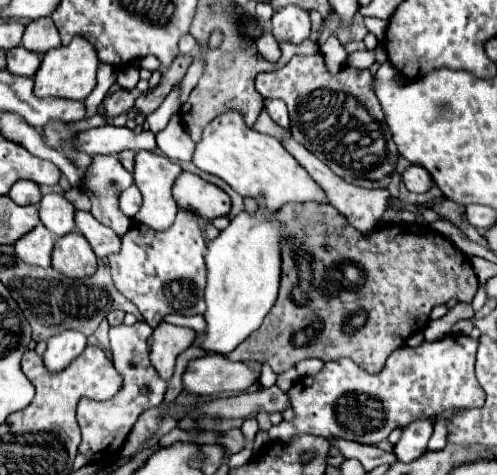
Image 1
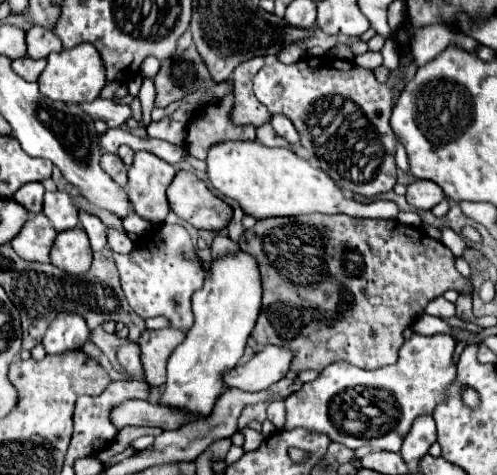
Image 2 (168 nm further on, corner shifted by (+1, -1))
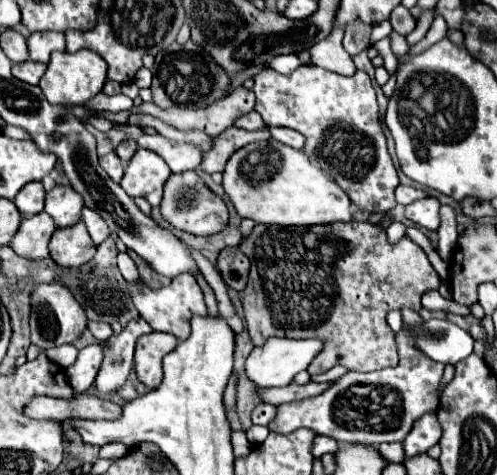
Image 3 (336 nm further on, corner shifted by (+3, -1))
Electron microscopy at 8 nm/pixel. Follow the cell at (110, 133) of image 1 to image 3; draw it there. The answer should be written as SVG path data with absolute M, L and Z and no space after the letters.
M158 134L140 136L140 146L156 152L158 156L162 156L172 172L196 170L202 162L202 152L196 146L172 142L168 138L160 138Z

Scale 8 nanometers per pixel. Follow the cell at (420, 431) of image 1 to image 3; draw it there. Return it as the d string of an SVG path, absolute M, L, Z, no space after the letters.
M426 412L424 416L420 416L414 422L412 434L408 434L408 438L404 440L406 458L412 458L416 454L426 452L434 444L438 444L440 436L442 436L442 428L440 428L440 422L436 418L436 412Z

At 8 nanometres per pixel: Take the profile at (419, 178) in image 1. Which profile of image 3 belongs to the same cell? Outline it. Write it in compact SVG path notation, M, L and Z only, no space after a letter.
M436 198L416 200L410 206L406 206L406 218L426 230L438 230L440 226L438 208L440 208L440 202Z

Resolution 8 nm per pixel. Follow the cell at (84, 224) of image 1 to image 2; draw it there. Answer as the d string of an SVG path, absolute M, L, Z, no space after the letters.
M80 212L80 226L88 234L94 252L100 252L106 248L106 226L102 224L102 220L98 216L88 214L88 212Z

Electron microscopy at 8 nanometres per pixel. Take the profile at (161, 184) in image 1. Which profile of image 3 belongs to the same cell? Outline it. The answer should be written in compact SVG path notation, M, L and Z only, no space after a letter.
M138 148L128 164L128 170L124 170L120 186L128 196L140 196L146 198L150 206L158 206L162 200L162 188L170 174L170 168L158 154L146 148Z

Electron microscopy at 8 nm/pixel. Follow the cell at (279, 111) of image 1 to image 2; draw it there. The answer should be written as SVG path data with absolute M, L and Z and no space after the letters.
M274 114L274 116L272 116L272 126L274 126L274 130L278 132L278 136L286 138L288 142L298 144L298 132L296 132L294 124L292 124L284 114Z

